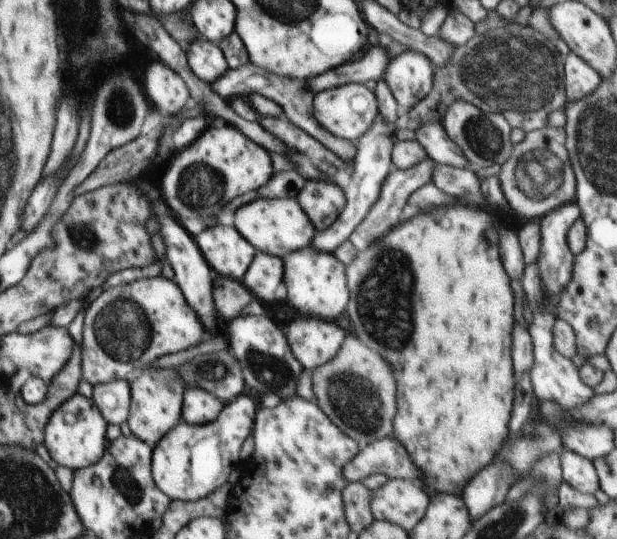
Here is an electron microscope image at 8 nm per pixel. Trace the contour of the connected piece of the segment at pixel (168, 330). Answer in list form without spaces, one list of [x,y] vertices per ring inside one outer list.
[[[163,275],[110,287],[85,312],[82,377],[93,386],[126,380],[129,374],[144,370],[154,359],[189,349],[211,337],[179,286]]]

